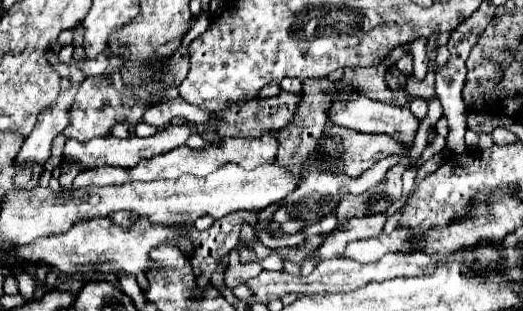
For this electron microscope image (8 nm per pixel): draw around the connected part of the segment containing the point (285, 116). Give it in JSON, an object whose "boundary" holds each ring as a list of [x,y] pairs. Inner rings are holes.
{"boundary":[[[281,90],[277,96],[273,98],[265,98],[265,100],[249,100],[245,104],[239,104],[237,108],[231,106],[229,110],[223,112],[223,118],[213,122],[213,126],[217,126],[219,136],[237,136],[237,138],[249,138],[249,136],[265,136],[271,134],[275,136],[277,132],[285,130],[289,124],[293,124],[295,120],[295,110],[299,108],[303,92],[299,94],[291,94]]]}

